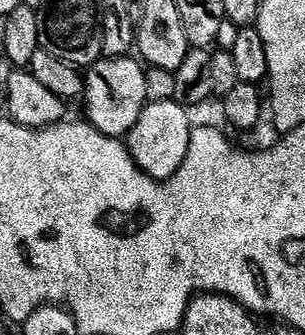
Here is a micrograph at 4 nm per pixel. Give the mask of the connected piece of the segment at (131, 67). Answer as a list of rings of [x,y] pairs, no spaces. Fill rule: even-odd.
[[[102,56],[100,61],[88,66],[84,74],[85,113],[88,124],[98,129],[103,135],[124,138],[139,119],[147,104],[146,66],[136,56],[107,57]]]

